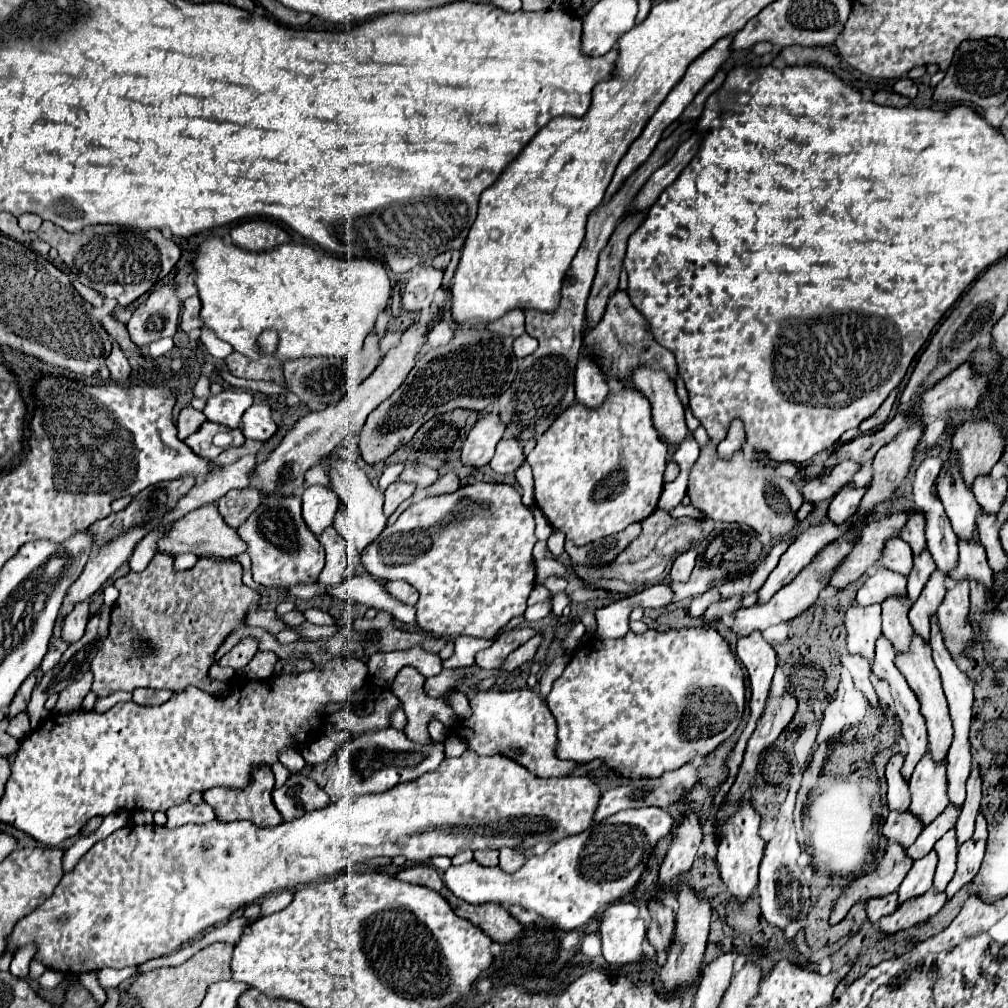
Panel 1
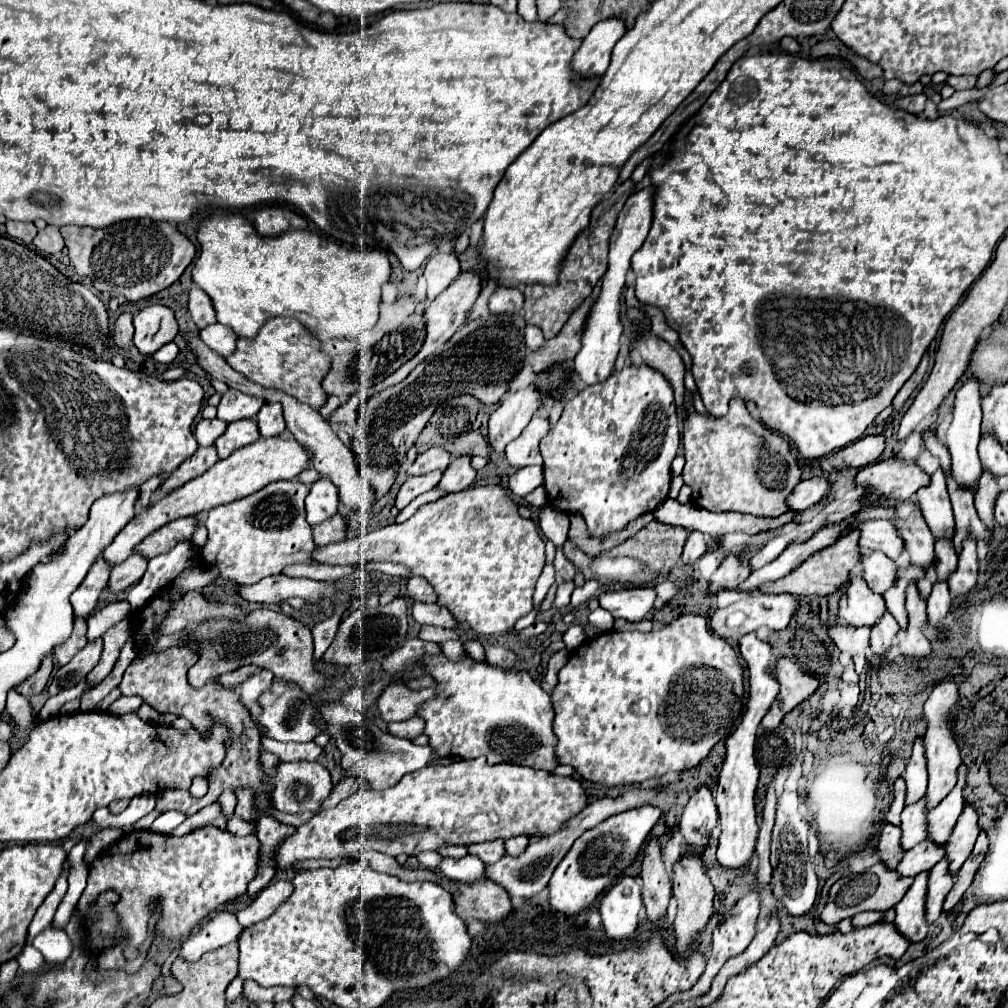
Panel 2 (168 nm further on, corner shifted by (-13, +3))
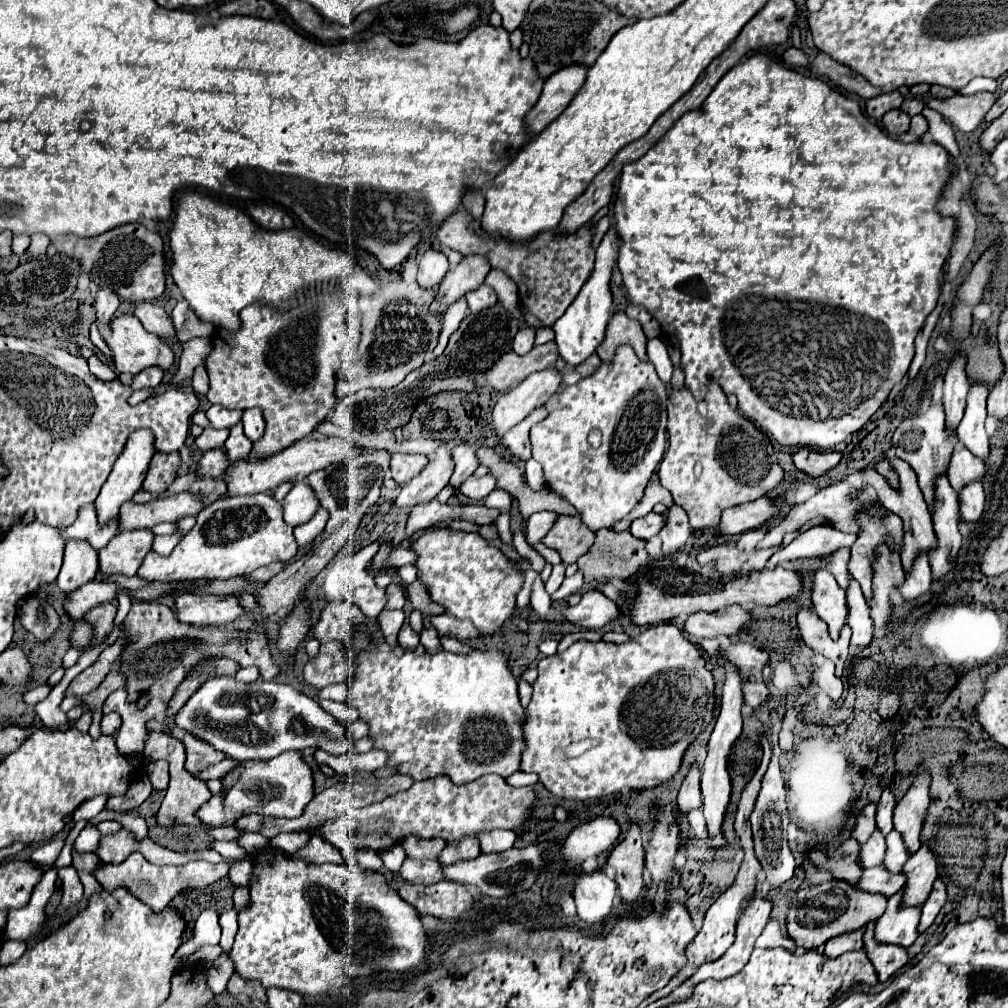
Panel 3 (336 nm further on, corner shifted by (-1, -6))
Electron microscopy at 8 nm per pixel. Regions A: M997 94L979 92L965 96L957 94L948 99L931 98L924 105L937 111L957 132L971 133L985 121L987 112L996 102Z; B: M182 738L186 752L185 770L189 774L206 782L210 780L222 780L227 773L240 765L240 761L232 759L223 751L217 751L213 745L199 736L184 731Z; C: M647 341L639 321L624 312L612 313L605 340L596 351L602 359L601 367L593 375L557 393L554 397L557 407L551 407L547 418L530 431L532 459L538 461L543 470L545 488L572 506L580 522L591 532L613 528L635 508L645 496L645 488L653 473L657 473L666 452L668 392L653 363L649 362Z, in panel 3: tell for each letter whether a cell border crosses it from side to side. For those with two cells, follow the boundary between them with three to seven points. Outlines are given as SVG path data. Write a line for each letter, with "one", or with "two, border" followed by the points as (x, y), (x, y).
A: one
B: two, border (227, 757), (212, 764), (196, 776)
C: two, border (602, 362), (609, 362), (622, 344), (630, 346), (640, 358), (648, 362)

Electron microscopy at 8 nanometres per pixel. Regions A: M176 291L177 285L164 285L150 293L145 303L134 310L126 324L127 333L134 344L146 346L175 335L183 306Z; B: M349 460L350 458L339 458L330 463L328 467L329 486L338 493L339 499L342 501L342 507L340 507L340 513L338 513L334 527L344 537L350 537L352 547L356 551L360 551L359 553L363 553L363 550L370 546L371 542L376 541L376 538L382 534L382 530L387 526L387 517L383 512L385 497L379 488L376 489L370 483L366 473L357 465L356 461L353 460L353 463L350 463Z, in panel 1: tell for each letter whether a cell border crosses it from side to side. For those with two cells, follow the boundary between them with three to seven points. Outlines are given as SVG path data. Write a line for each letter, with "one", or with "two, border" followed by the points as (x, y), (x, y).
A: one
B: one

